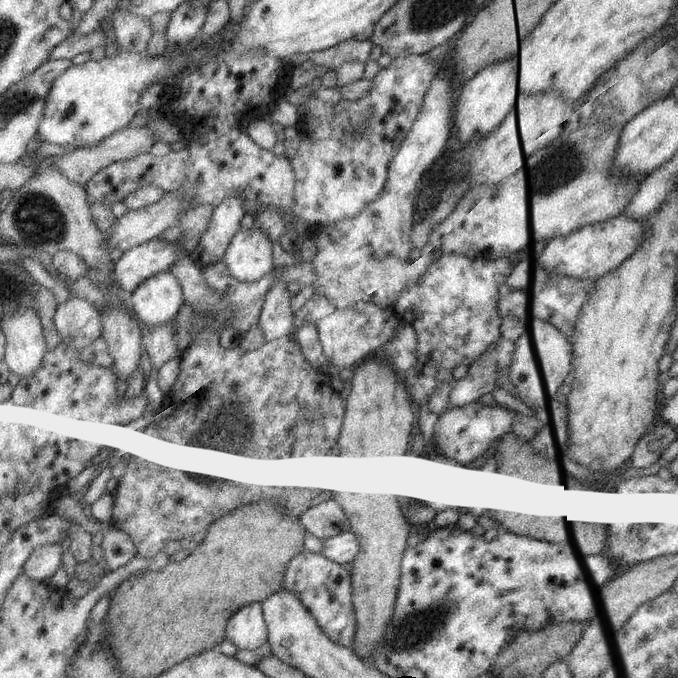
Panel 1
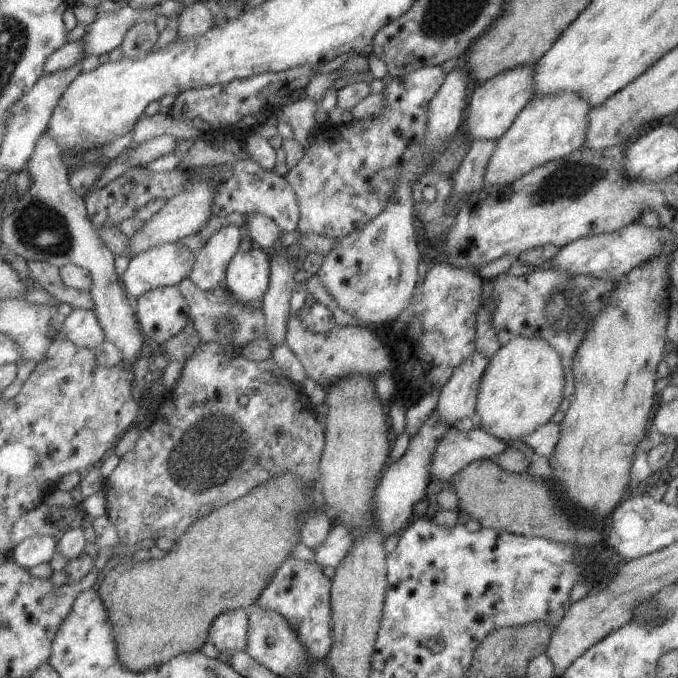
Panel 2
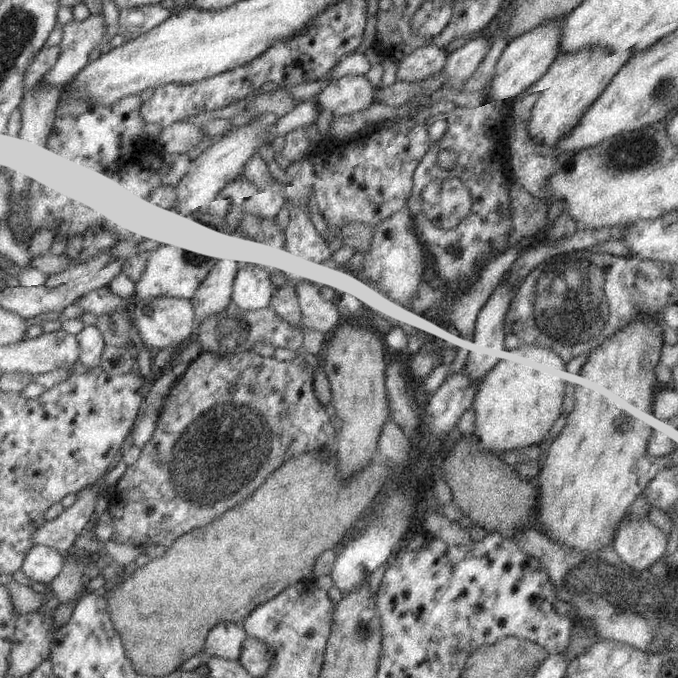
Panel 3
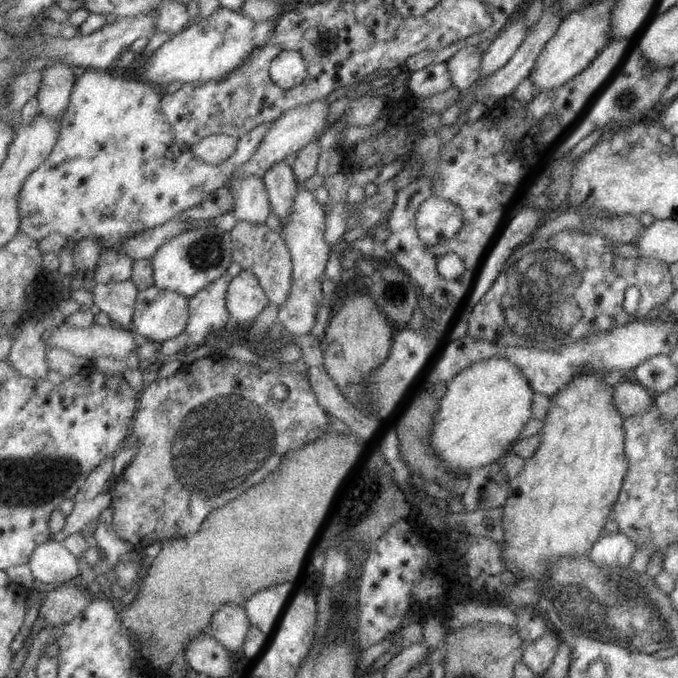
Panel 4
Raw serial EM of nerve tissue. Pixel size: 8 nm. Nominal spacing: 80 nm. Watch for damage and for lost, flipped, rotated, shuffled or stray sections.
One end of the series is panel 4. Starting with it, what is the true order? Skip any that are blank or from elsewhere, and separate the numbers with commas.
4, 3, 2, 1

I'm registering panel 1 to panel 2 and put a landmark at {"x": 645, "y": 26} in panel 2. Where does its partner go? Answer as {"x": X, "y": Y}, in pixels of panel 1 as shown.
{"x": 634, "y": 3}

